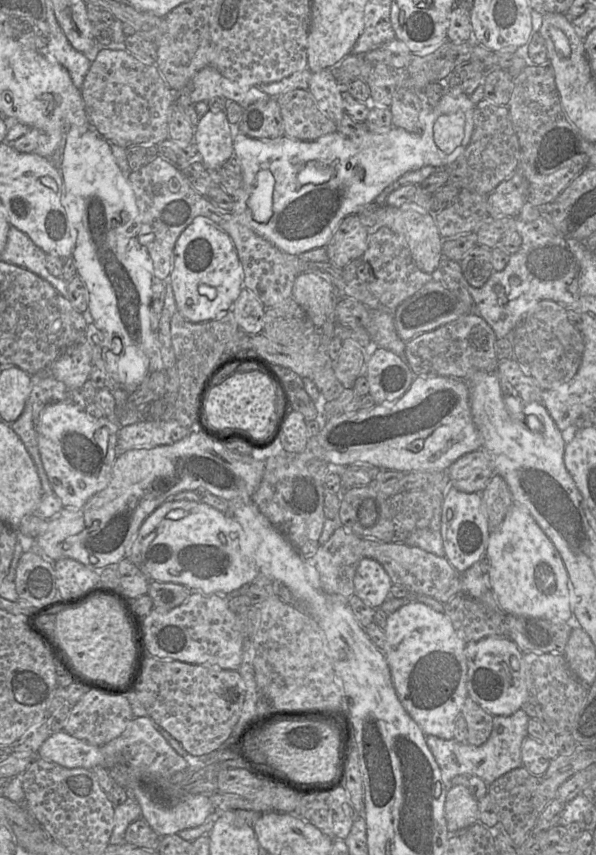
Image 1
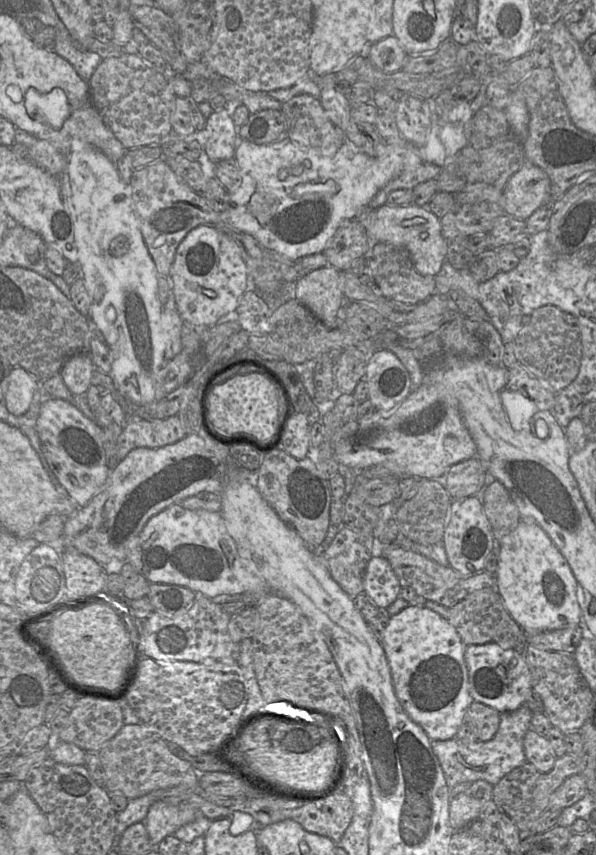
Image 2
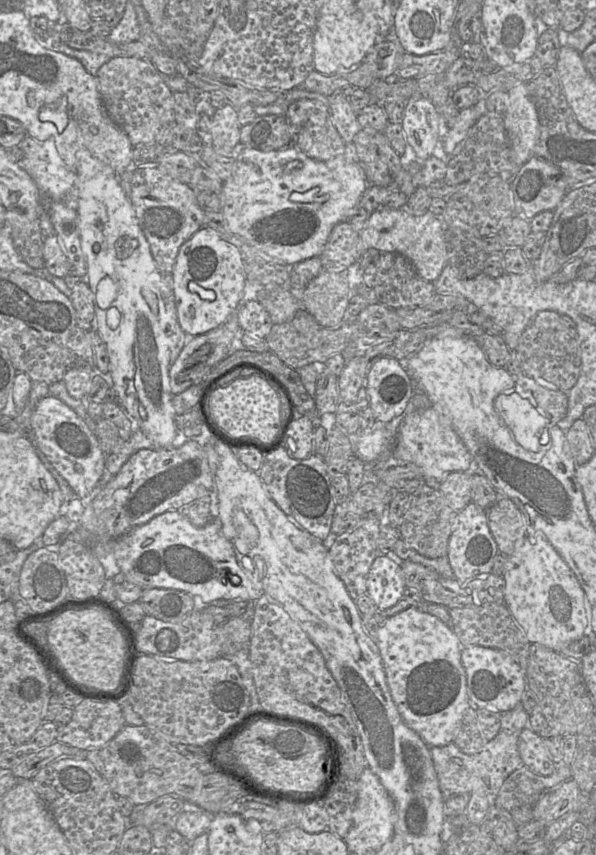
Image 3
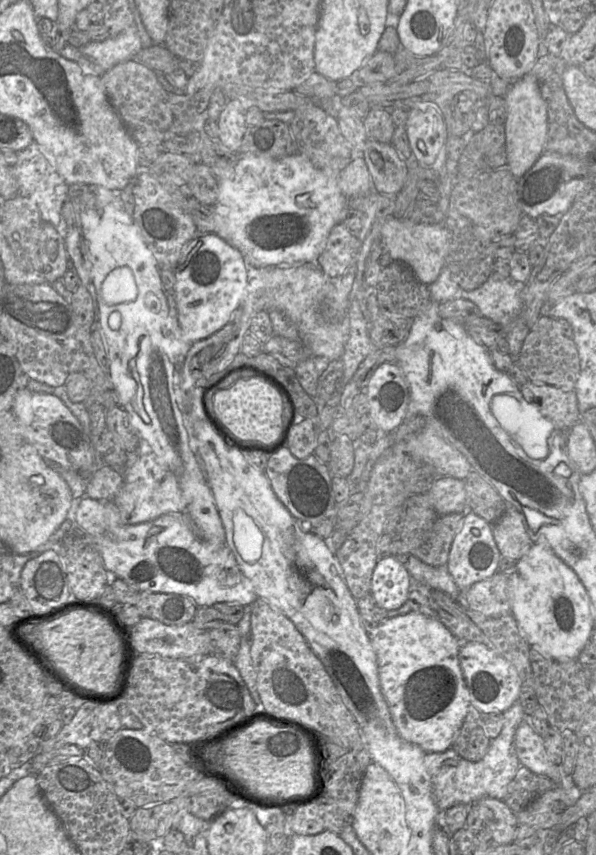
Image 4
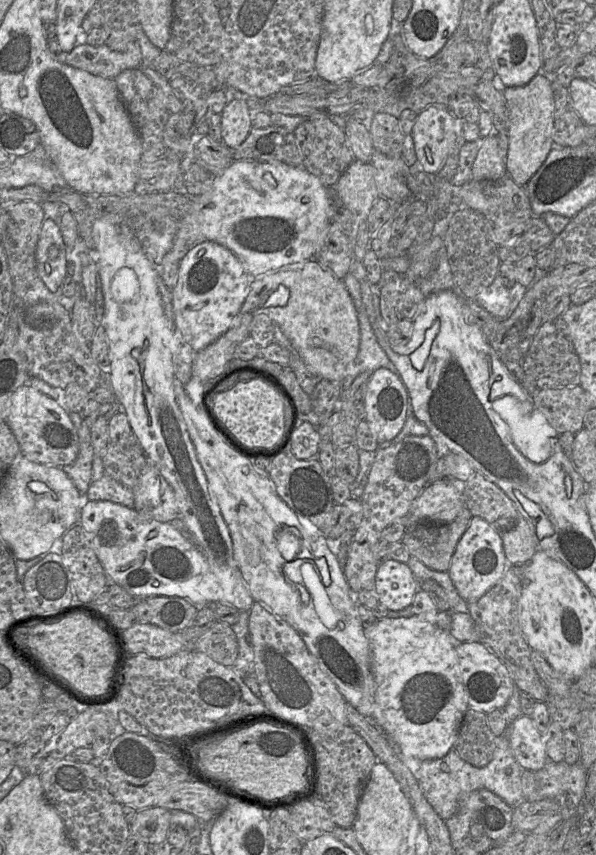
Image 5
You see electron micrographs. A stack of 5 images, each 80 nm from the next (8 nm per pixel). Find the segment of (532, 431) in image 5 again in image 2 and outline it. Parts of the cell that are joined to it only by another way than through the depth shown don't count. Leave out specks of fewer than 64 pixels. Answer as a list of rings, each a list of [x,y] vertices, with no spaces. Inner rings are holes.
[[[502,390],[501,402],[512,428],[516,431],[528,429],[538,407],[518,391]]]

